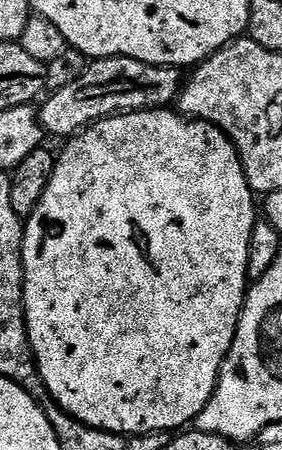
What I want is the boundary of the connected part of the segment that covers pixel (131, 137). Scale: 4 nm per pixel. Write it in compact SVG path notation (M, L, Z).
M173 108L160 110L136 110L130 114L117 114L113 118L104 118L91 126L86 126L80 134L73 135L64 143L65 146L57 154L55 172L51 176L51 184L47 184L47 192L43 192L43 200L35 208L35 212L24 223L25 239L23 240L23 268L25 269L25 323L29 333L29 343L45 385L46 394L50 394L60 406L73 418L78 418L85 426L96 430L106 430L116 434L159 434L177 432L190 424L196 423L199 412L211 400L217 387L217 377L221 374L221 365L229 354L231 344L235 340L237 325L241 319L241 310L245 307L245 296L251 285L247 272L247 248L251 248L251 232L259 221L259 210L253 207L255 195L245 175L239 152L233 141L217 126L198 118L187 118Z

